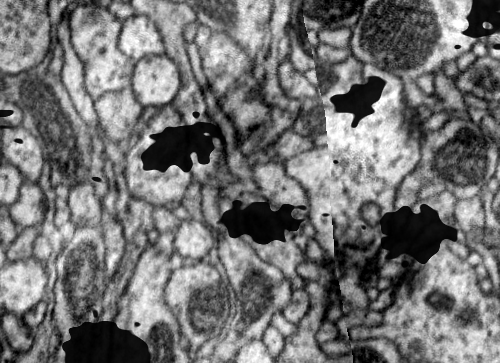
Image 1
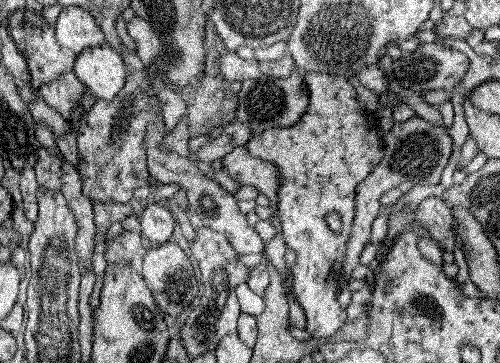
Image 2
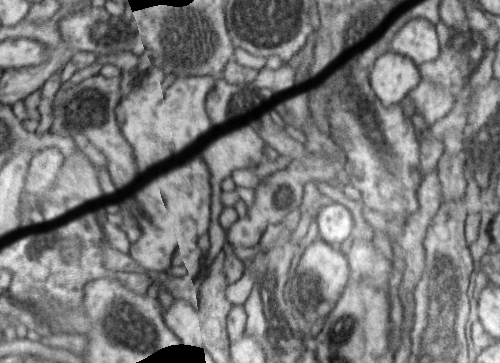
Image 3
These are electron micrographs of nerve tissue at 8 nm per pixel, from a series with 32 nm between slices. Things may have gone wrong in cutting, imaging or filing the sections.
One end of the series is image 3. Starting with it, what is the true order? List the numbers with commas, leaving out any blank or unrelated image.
3, 2, 1

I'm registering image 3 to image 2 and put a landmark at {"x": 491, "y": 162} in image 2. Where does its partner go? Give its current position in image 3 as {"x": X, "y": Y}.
{"x": 8, "y": 108}

